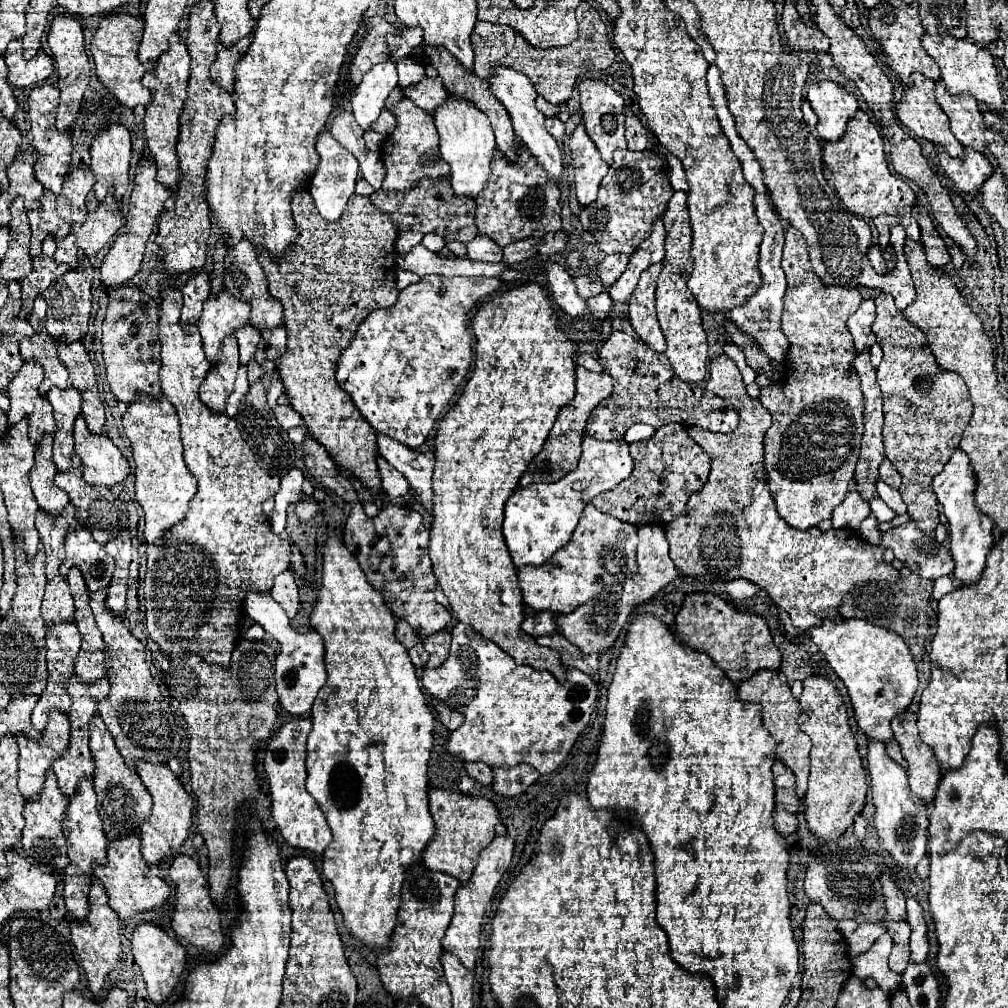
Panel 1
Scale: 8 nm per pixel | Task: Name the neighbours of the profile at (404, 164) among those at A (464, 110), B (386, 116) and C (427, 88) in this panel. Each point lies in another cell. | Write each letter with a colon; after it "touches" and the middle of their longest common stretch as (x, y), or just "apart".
A: touches (439, 146)
B: touches (395, 124)
C: touches (418, 106)

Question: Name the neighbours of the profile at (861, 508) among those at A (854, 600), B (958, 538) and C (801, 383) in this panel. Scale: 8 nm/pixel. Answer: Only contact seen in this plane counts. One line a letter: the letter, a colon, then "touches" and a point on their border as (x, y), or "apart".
A: apart
B: apart
C: touches (841, 502)

